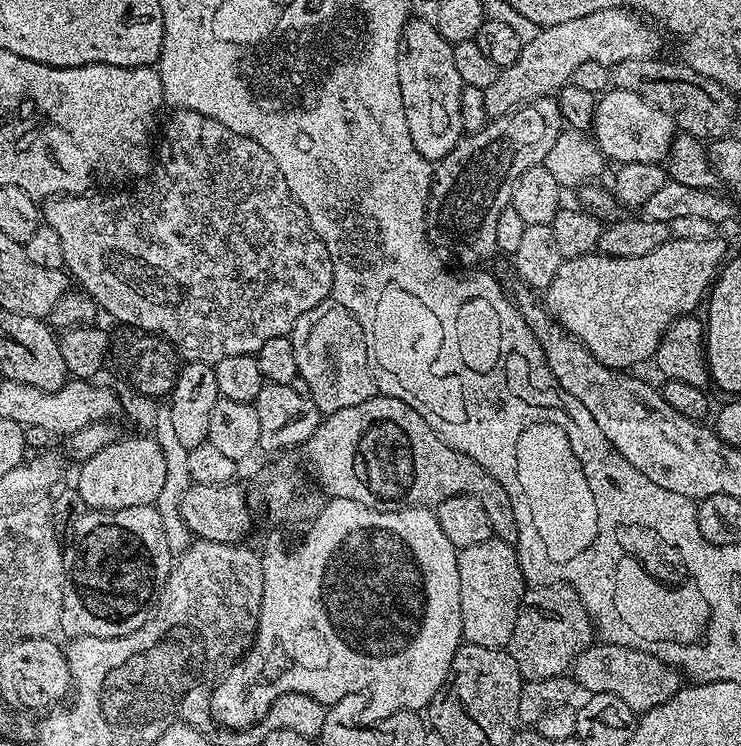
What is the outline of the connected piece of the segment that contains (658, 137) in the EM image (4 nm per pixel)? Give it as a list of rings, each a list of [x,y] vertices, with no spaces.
[[[613,87],[596,100],[594,139],[596,145],[604,151],[605,157],[609,161],[616,160],[617,165],[629,164],[630,162],[660,164],[667,161],[672,139],[677,134],[678,129],[670,118],[670,114],[662,114],[662,110],[658,110],[658,106],[650,106],[650,102],[646,102],[646,98],[642,98],[638,94],[630,94],[630,90]]]

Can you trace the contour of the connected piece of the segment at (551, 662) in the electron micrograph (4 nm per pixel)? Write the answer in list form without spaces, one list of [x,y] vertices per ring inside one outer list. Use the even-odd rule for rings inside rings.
[[[567,584],[525,587],[518,606],[518,618],[514,618],[514,634],[510,634],[506,649],[524,680],[565,675],[576,656],[585,652],[593,642],[592,619],[573,588]]]

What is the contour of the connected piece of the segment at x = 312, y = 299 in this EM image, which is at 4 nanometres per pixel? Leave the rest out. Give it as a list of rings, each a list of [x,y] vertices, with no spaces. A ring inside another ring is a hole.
[[[185,108],[173,111],[168,125],[163,125],[164,141],[158,144],[158,163],[151,177],[152,192],[149,196],[131,196],[128,192],[112,192],[116,190],[93,190],[87,194],[74,196],[58,196],[49,199],[42,208],[43,223],[48,224],[58,234],[62,242],[64,268],[73,281],[76,280],[81,289],[87,292],[101,309],[104,308],[116,320],[129,324],[132,328],[140,328],[144,334],[159,334],[175,346],[176,351],[188,362],[202,362],[216,365],[222,358],[230,354],[253,355],[272,338],[288,336],[292,327],[306,314],[306,310],[314,310],[322,301],[329,299],[334,282],[334,266],[330,262],[330,250],[314,234],[310,222],[306,218],[306,210],[290,194],[286,182],[282,178],[282,170],[274,166],[274,158],[258,146],[250,138],[242,134],[234,134],[222,122],[214,118],[206,118],[206,114],[198,114]]]

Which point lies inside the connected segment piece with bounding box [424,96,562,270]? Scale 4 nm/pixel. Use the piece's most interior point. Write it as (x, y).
(471, 186)

